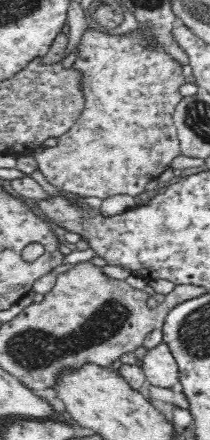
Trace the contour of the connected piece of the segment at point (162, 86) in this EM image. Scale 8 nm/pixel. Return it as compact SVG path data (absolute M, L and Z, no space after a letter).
M137 21L137 26L127 31L127 33L122 34L104 33L87 26L76 45L76 49L74 50L76 56L74 56L75 62L73 63L72 70L81 73L80 89L82 89L82 95L84 95L82 112L78 120L74 123L74 126L57 138L57 145L47 149L36 148L30 152L35 157L42 174L60 192L79 198L96 196L96 198L104 199L108 198L108 196L114 196L114 194L130 194L130 196L134 197L136 194L142 194L146 190L146 184L162 174L164 170L170 167L170 162L181 154L177 130L172 118L176 105L184 97L179 89L186 82L183 74L183 66L175 58L170 56L170 53L165 49L165 44L157 40L157 36L153 32L154 28L149 26L149 22Z

